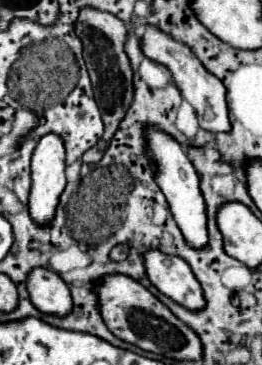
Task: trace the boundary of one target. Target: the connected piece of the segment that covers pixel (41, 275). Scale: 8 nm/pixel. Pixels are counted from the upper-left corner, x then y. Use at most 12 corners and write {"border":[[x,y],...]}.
{"border":[[49,268],[29,274],[27,290],[39,312],[67,316],[71,292]]}

